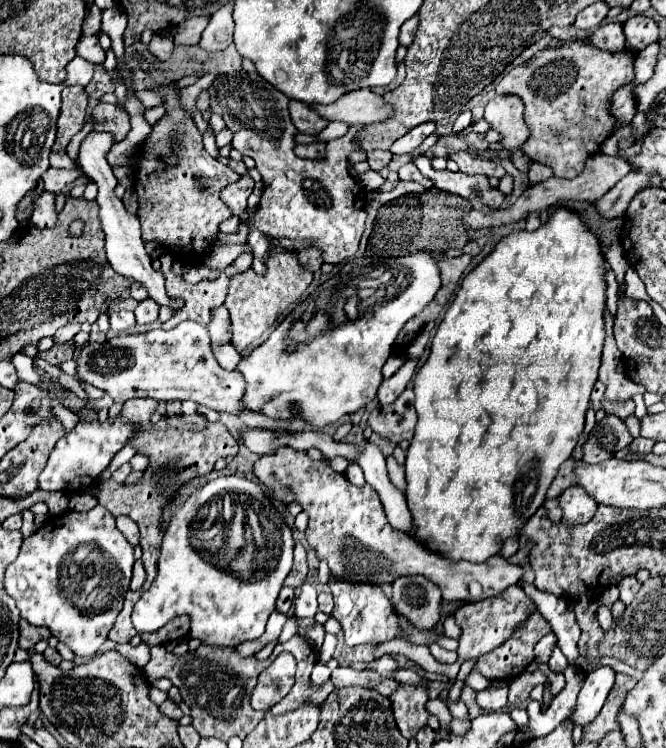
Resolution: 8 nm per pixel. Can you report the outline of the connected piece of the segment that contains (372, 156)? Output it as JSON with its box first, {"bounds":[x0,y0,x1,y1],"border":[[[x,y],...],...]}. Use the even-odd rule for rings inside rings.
{"bounds":[366,149,392,171],"border":[[[380,149],[368,151],[366,155],[368,155],[368,163],[370,163],[370,167],[372,167],[374,171],[380,171],[380,169],[386,167],[386,165],[390,163],[390,159],[392,159],[392,153],[390,153],[390,151],[380,151]]]}

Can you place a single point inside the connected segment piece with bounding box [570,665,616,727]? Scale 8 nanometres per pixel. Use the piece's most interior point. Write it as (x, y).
(593, 694)

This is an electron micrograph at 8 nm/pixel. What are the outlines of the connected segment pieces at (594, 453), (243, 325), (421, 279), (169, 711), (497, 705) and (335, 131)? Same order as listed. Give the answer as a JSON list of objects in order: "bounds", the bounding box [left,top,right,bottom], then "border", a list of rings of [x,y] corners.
[{"bounds":[582,417,632,463],"border":[[[606,417],[602,423],[596,423],[596,429],[588,435],[582,445],[586,463],[600,463],[610,459],[618,449],[624,449],[632,443],[632,435],[618,417]]]},{"bounds":[224,253,312,353],"border":[[[280,253],[268,259],[264,275],[258,275],[250,267],[244,273],[230,277],[230,287],[224,307],[230,313],[232,345],[236,347],[236,351],[242,353],[248,345],[260,339],[278,321],[284,309],[288,309],[288,305],[294,305],[302,297],[302,293],[306,293],[310,283],[312,283],[312,273],[298,265],[294,253]]]},{"bounds":[236,249,442,427],"border":[[[420,249],[412,255],[400,257],[398,263],[410,271],[410,285],[394,299],[394,303],[384,303],[376,311],[358,317],[356,321],[342,323],[324,335],[314,337],[310,343],[294,343],[288,339],[288,331],[294,325],[294,315],[288,315],[276,331],[256,347],[248,357],[240,361],[236,367],[246,383],[244,403],[252,411],[260,411],[268,417],[288,417],[284,407],[290,403],[298,403],[302,411],[302,419],[310,421],[316,427],[330,425],[338,421],[346,413],[354,413],[366,407],[376,399],[378,387],[382,383],[382,365],[390,357],[394,349],[394,341],[404,325],[420,313],[442,287],[438,259],[432,251]]]},{"bounds":[160,699,182,719],"border":[[[166,699],[162,705],[160,705],[160,711],[170,717],[170,719],[180,719],[182,717],[182,709],[178,707],[178,703],[174,703],[172,699]]]},{"bounds":[476,687,508,709],"border":[[[508,687],[482,690],[477,693],[476,702],[482,709],[500,709],[508,702]]]},{"bounds":[316,121,348,141],"border":[[[330,121],[328,127],[324,127],[324,131],[320,131],[320,135],[316,135],[320,141],[330,141],[330,139],[338,139],[340,135],[344,135],[348,131],[346,123],[340,121]]]}]

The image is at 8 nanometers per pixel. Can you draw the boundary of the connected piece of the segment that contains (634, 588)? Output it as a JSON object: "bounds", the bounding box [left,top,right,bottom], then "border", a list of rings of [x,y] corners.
{"bounds":[618,575,640,605],"border":[[[628,575],[628,577],[624,577],[624,579],[620,581],[618,589],[620,589],[620,601],[624,601],[624,603],[628,605],[628,603],[632,601],[632,597],[638,593],[638,589],[640,589],[640,583],[636,581],[636,577]]]}

